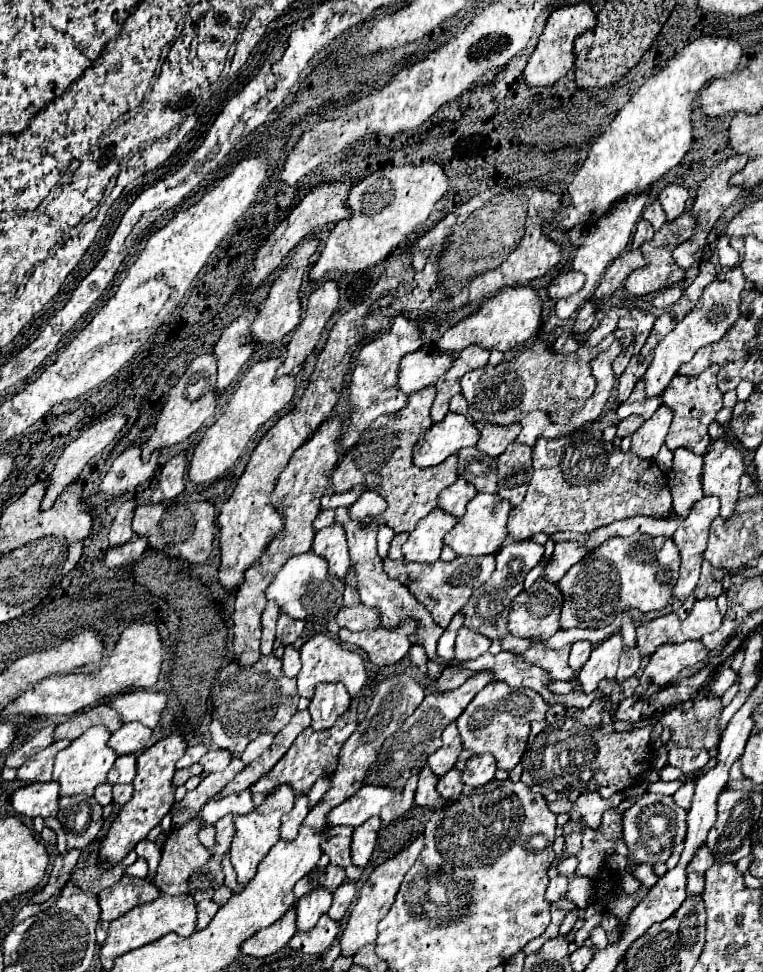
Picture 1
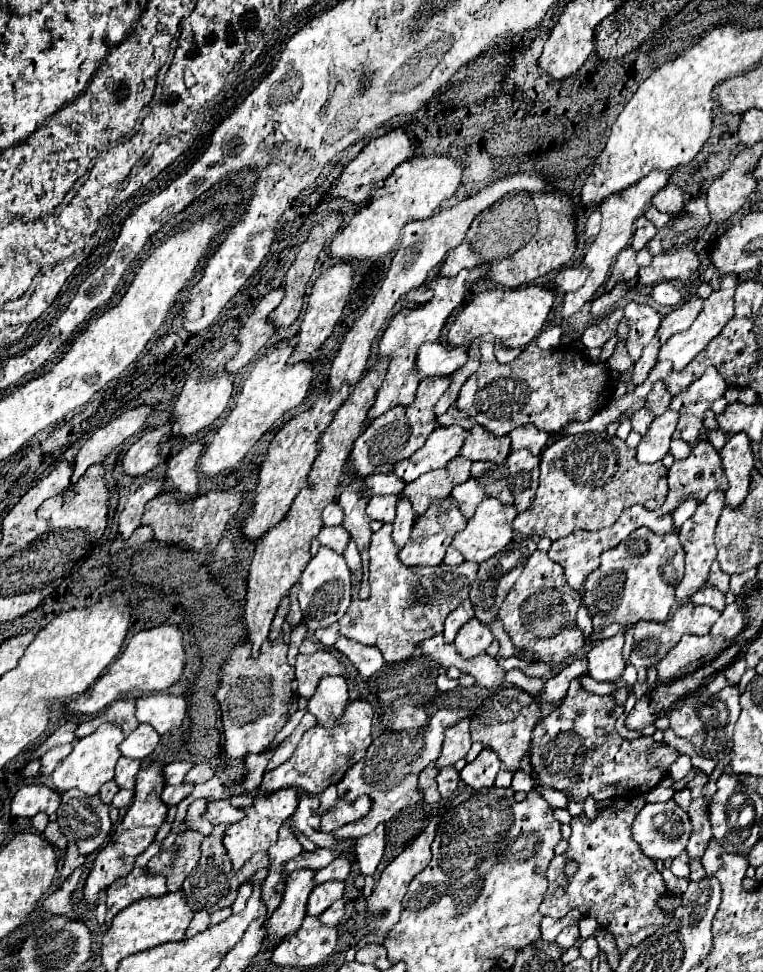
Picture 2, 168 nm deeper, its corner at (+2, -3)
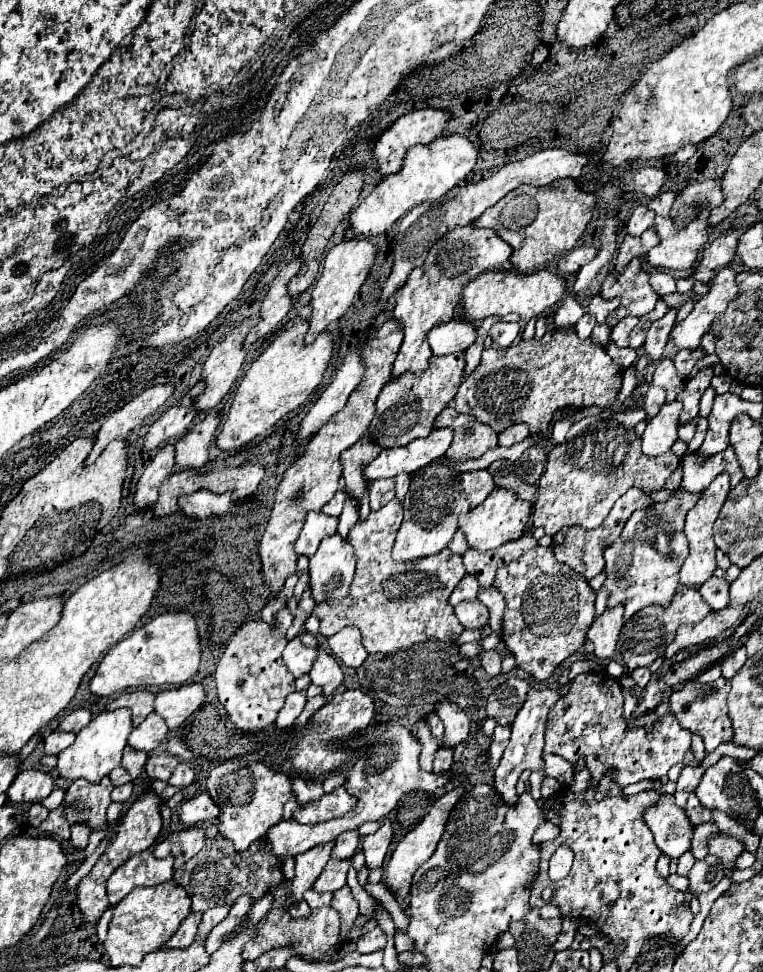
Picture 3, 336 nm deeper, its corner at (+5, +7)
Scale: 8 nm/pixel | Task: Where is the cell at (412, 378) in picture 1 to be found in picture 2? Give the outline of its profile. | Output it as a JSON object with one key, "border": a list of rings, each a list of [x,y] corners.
{"border":[[[440,341],[424,343],[418,349],[414,371],[426,379],[426,377],[448,377],[456,369],[460,369],[466,363],[466,349],[464,347],[448,347]]]}

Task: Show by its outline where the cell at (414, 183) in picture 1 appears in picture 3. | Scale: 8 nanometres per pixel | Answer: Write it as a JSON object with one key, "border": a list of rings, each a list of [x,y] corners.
{"border":[[[447,135],[435,139],[427,147],[423,145],[411,147],[411,151],[407,151],[405,155],[403,169],[395,175],[387,175],[371,191],[371,195],[351,213],[349,217],[351,229],[363,237],[383,235],[397,219],[407,215],[407,211],[413,209],[415,205],[425,201],[439,201],[447,191],[451,191],[459,181],[463,181],[473,171],[477,157],[479,157],[477,147],[463,135]]]}

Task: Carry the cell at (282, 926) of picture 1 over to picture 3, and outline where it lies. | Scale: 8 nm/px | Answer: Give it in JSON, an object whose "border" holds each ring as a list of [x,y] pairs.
{"border":[[[329,841],[295,857],[295,879],[291,883],[291,903],[301,901],[303,893],[313,887],[315,879],[321,875],[325,863],[329,861],[333,845],[335,841]]]}

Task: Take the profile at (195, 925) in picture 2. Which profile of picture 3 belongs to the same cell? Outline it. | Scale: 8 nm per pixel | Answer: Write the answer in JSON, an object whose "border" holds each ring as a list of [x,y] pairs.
{"border":[[[191,913],[179,927],[179,931],[173,935],[173,939],[167,943],[167,949],[185,949],[195,941],[197,927],[201,923],[201,913]]]}

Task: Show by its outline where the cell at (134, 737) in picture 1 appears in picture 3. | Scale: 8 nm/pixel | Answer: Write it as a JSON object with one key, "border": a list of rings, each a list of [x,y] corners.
{"border":[[[151,713],[137,729],[133,729],[133,733],[129,735],[129,745],[137,751],[153,751],[157,749],[165,739],[167,739],[167,723],[163,717]]]}

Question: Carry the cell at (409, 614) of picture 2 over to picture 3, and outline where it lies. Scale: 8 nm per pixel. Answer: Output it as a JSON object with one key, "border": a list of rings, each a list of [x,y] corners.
{"border":[[[389,501],[383,509],[371,511],[367,519],[357,521],[347,539],[355,549],[357,555],[357,571],[349,589],[349,595],[341,601],[327,601],[317,603],[313,609],[313,615],[319,619],[319,633],[325,637],[335,635],[343,625],[353,625],[363,635],[363,645],[369,653],[395,653],[395,651],[407,651],[417,643],[437,639],[451,643],[463,633],[461,623],[457,621],[453,607],[449,605],[449,595],[457,587],[457,583],[465,575],[465,567],[461,561],[461,555],[451,553],[449,549],[443,549],[439,555],[427,557],[427,559],[415,559],[411,563],[397,563],[391,557],[396,535],[403,521],[403,505],[399,501]]]}

